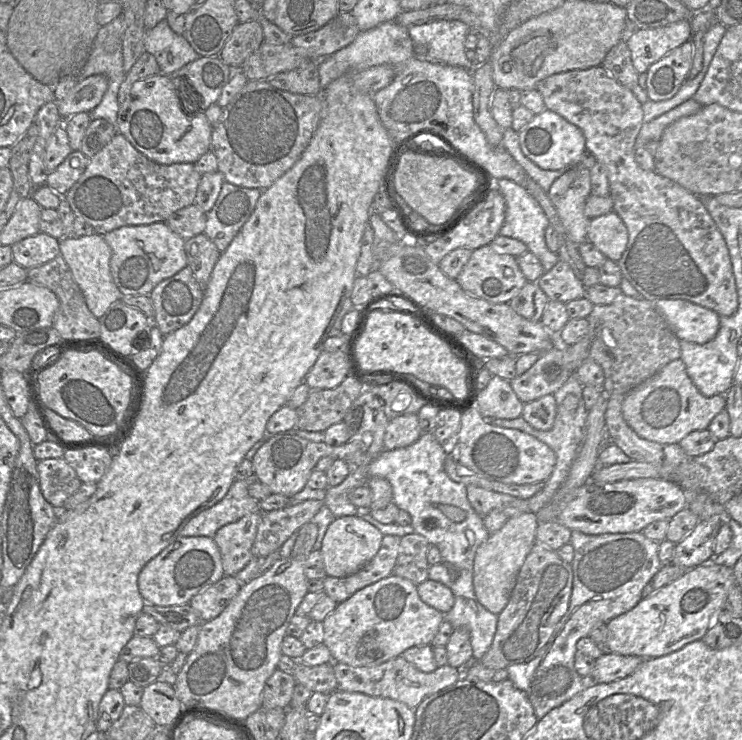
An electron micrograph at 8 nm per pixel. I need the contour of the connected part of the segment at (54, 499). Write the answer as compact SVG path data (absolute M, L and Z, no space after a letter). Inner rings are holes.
M64 458L39 460L37 463L37 471L44 498L57 510L63 509L65 501L82 484L76 471Z

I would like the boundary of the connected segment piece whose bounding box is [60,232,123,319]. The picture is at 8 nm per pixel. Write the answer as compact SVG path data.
M96 232L84 236L66 235L60 240L60 255L68 264L84 295L88 309L96 318L101 318L114 302L121 300L123 294L111 273L111 248L103 235Z

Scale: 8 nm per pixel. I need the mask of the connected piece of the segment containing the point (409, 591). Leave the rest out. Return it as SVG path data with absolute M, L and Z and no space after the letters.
M392 574L356 591L350 598L337 604L322 621L323 644L329 649L332 662L353 667L376 666L401 656L411 647L431 645L444 620L445 615L442 612L421 600L416 584Z

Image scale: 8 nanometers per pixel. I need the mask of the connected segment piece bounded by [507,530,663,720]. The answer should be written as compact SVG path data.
M572 530L570 544L574 548L574 558L570 563L573 570L573 587L567 613L557 626L553 638L535 659L527 664L514 664L507 668L508 679L516 688L526 693L538 720L580 693L587 685L587 679L578 674L574 665L578 641L589 637L596 625L607 624L633 609L643 599L644 587L663 566L658 557L659 542L648 539L642 532L588 535Z

